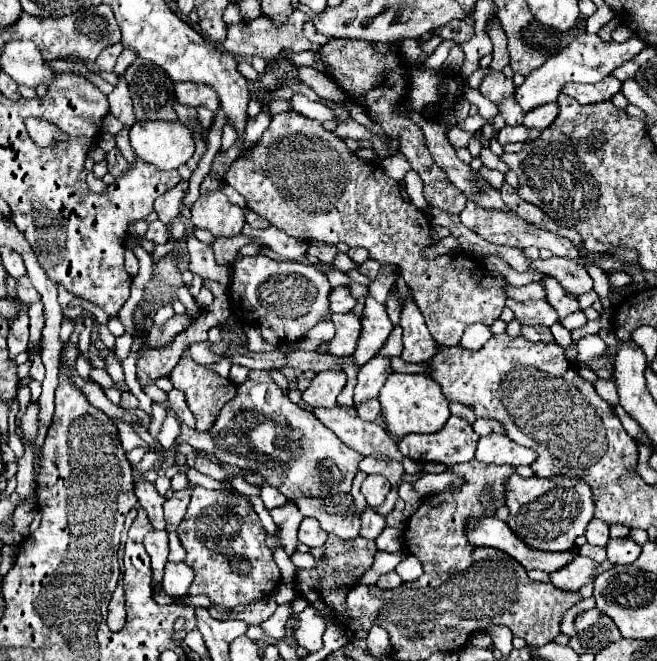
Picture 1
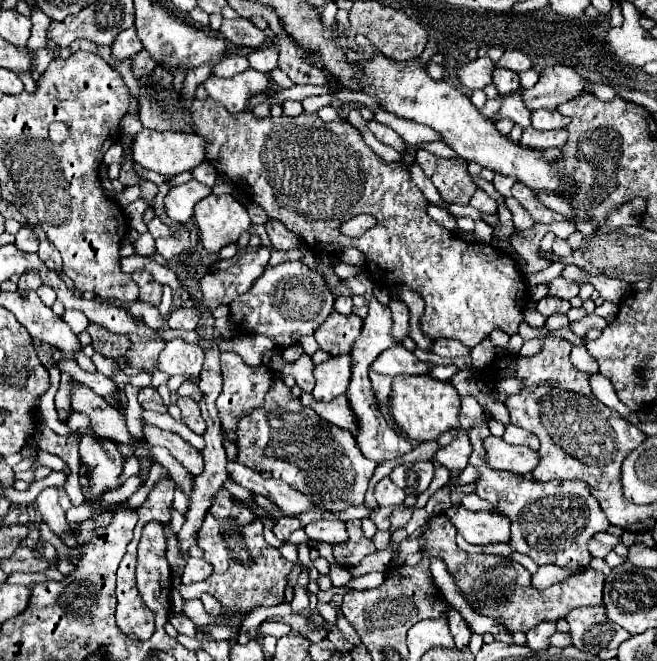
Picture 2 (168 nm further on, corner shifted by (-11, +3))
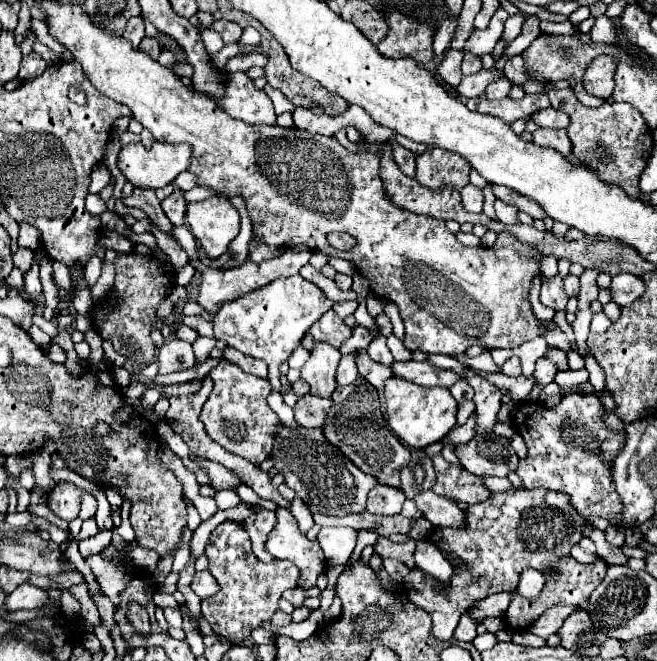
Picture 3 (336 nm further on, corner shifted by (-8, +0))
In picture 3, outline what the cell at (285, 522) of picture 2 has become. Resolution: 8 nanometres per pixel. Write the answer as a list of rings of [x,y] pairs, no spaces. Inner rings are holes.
[[[278,507],[276,517],[278,523],[268,535],[266,549],[276,559],[288,559],[296,563],[296,567],[300,569],[298,587],[310,589],[312,585],[316,585],[316,577],[326,569],[324,553],[320,551],[316,541],[308,541],[306,535],[300,533],[298,523],[288,509]]]

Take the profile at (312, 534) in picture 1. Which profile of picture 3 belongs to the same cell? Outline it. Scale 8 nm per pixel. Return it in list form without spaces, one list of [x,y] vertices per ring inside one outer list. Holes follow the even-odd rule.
[[[322,527],[318,543],[328,565],[344,565],[356,547],[356,531],[350,527]]]

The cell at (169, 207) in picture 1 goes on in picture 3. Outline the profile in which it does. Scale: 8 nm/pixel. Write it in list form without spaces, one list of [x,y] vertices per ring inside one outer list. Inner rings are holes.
[[[174,189],[172,195],[168,195],[162,201],[162,209],[166,213],[166,217],[176,225],[184,225],[184,217],[186,217],[186,199],[184,199],[184,191],[182,189]]]

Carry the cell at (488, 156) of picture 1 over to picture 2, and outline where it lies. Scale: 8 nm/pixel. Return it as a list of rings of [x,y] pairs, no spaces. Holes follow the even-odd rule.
[[[495,174],[493,178],[493,186],[497,188],[497,192],[503,196],[503,198],[509,198],[511,196],[511,186],[515,184],[513,178],[507,178],[507,176],[501,176],[501,174]]]

